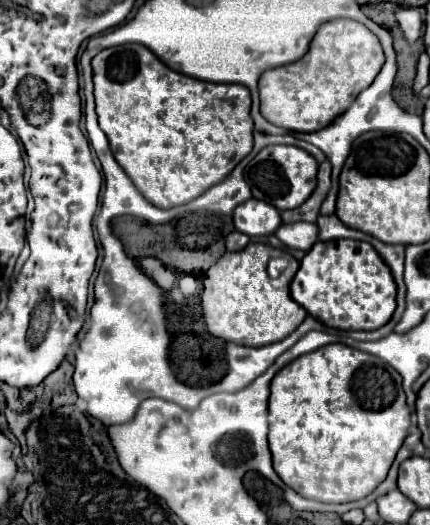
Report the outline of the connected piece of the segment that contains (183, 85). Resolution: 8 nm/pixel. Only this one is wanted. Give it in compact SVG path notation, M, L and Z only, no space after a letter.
M143 44L107 48L93 58L93 82L99 128L105 132L119 166L137 190L157 208L175 208L223 182L253 148L251 94L243 84L215 84L195 80L167 68Z

